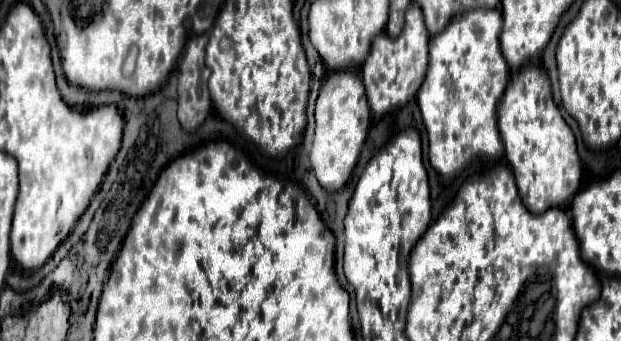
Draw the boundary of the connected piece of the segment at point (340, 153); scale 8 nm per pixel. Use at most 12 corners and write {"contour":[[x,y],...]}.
{"contour":[[355,71],[317,97],[311,165],[329,193],[349,181],[371,125]]}

